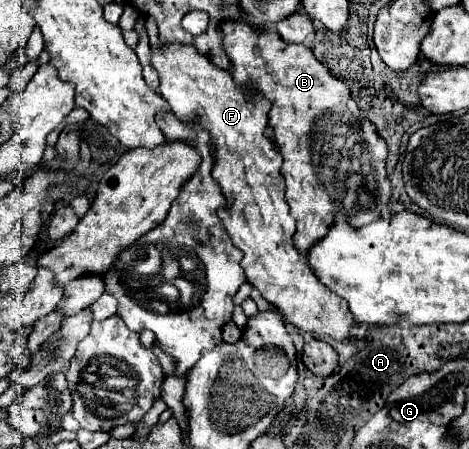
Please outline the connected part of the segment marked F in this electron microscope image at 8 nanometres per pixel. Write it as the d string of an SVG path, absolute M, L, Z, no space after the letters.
M161 45L161 53L153 51L153 67L161 79L159 93L179 113L179 119L187 121L197 113L197 121L207 127L217 145L217 159L211 173L227 199L227 209L219 211L219 217L233 245L245 253L241 265L247 281L299 329L323 333L333 339L349 337L349 327L355 321L347 301L315 277L305 255L293 243L295 219L289 215L283 195L285 181L279 173L281 153L265 135L269 101L253 89L235 83L229 71L211 65L207 57L189 45Z

